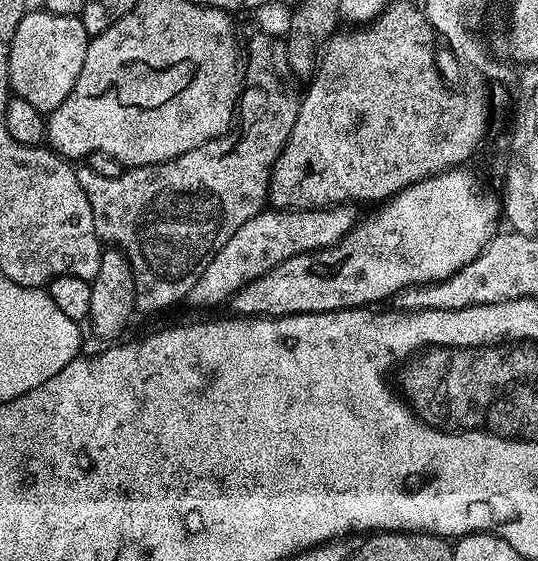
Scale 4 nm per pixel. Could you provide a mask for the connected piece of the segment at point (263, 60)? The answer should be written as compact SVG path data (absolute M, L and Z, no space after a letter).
M256 35L246 43L238 126L227 135L219 135L217 139L198 145L198 149L190 149L190 153L182 153L165 163L127 168L118 177L98 177L98 173L86 165L76 167L78 185L82 185L86 201L90 201L90 213L94 213L96 235L101 244L121 251L134 273L137 312L164 311L179 299L187 300L194 281L202 277L218 249L222 249L222 245L226 245L246 221L265 210L269 202L268 183L272 180L272 167L284 151L300 108L298 95L288 88L288 82L293 79L287 42L272 35Z

